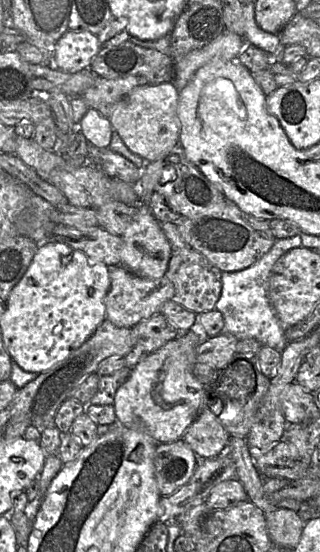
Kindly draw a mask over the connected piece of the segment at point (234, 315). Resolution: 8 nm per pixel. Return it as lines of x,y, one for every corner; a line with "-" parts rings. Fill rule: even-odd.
299,234
284,239
276,239
271,249
257,262
248,268
233,272
222,272
222,291
215,310
224,318
224,331
233,334
238,340
253,338
263,346
282,352
289,343
286,329
280,323
269,299
269,280
274,264
285,253
300,247
302,240

